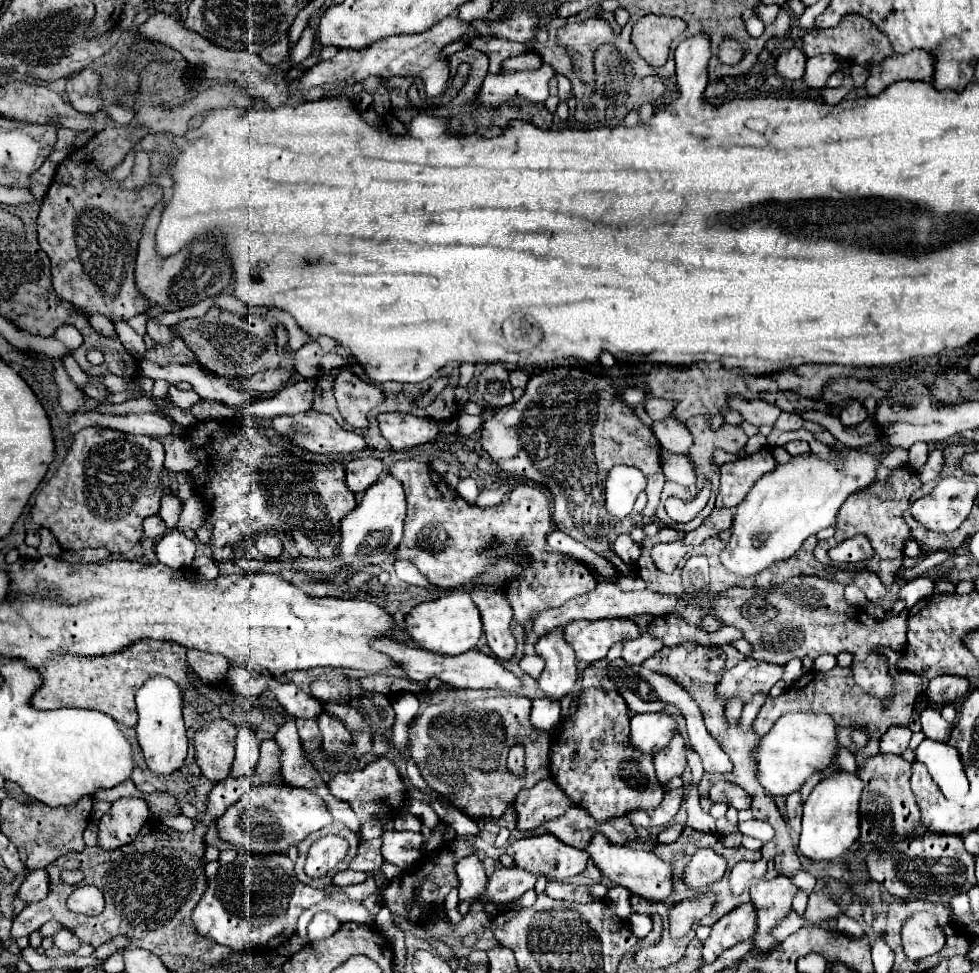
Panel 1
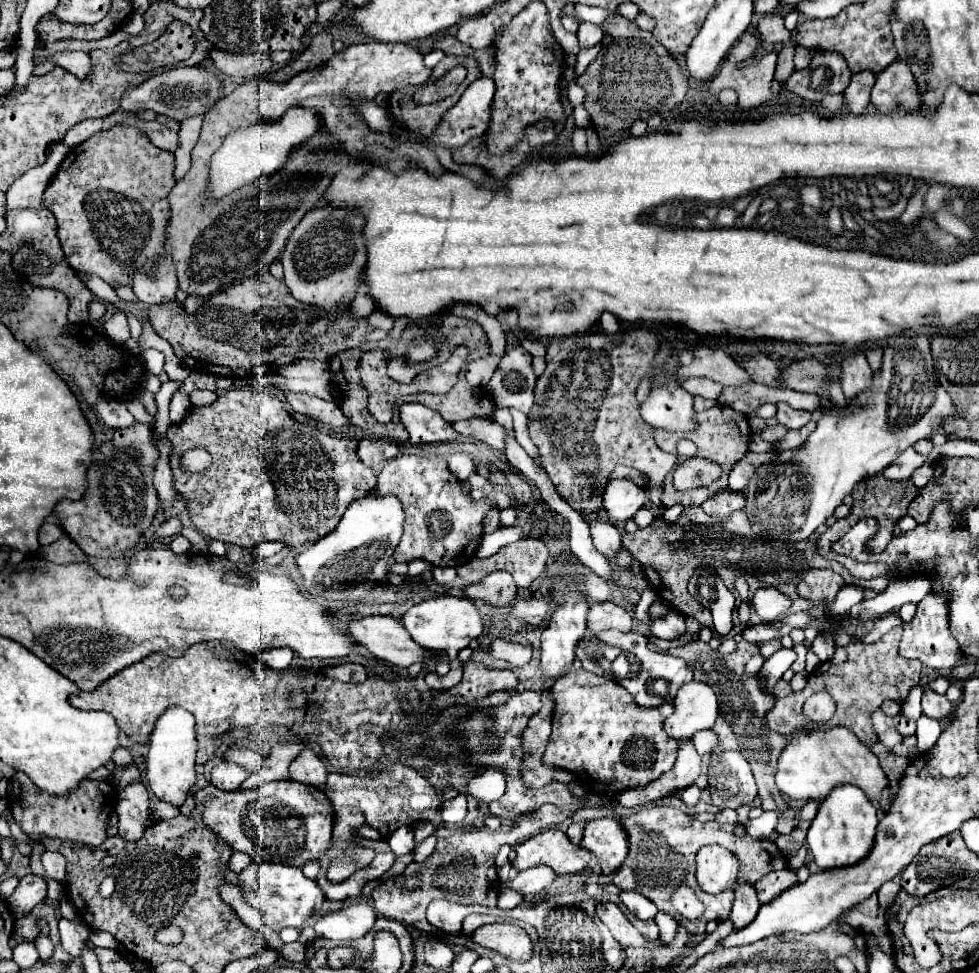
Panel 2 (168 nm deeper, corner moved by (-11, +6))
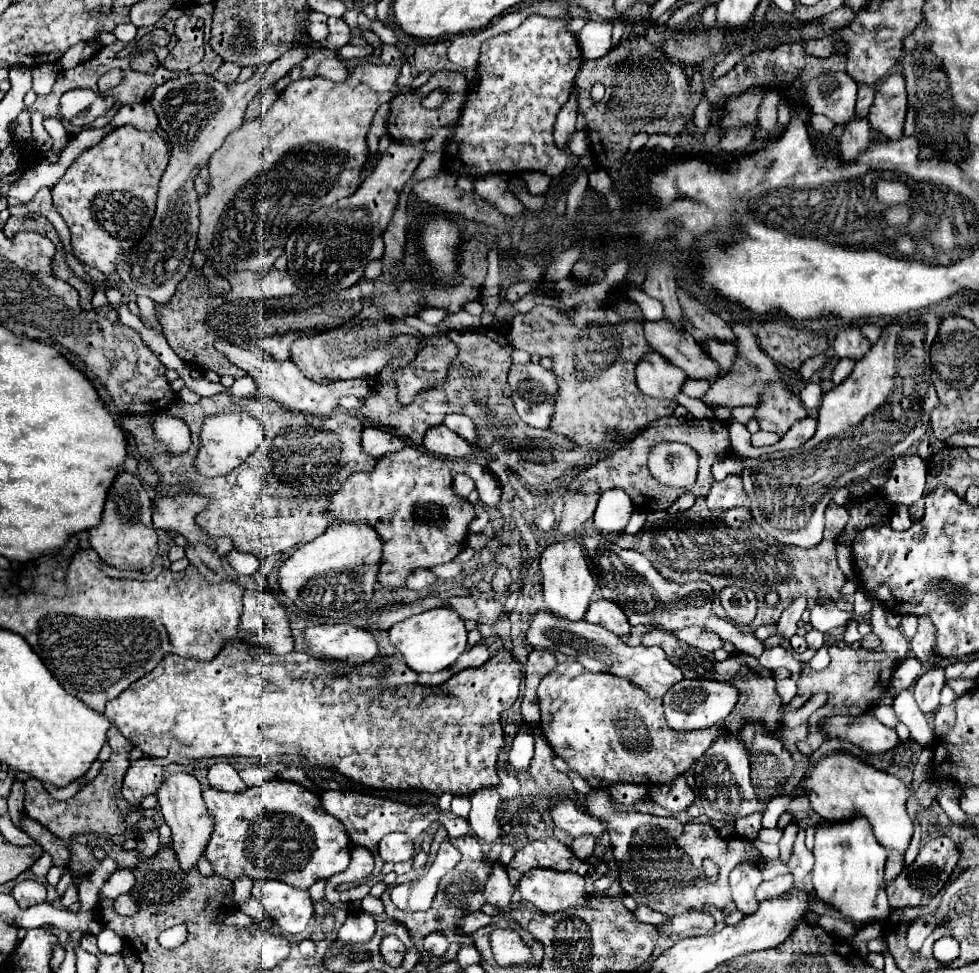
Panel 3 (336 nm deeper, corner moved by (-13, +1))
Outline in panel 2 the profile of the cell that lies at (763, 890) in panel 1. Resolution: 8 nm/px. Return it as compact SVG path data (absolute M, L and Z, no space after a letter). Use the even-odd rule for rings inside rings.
M781 869L781 871L771 871L765 877L761 877L755 883L757 897L761 903L769 903L769 899L777 897L781 891L789 889L791 885L797 883L797 875L791 869Z

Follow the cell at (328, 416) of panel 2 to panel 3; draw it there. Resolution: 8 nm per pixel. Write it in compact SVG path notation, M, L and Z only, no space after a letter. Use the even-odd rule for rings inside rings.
M217 340L215 348L219 352L223 352L223 356L227 356L235 366L243 368L255 380L260 396L267 396L267 398L271 398L271 400L279 402L281 406L285 406L289 410L295 410L295 412L307 412L307 414L315 414L315 416L327 416L327 414L333 412L333 408L337 404L335 400L341 394L359 394L359 386L357 384L367 384L365 380L347 380L347 382L331 382L331 384L311 382L311 380L307 380L299 372L299 368L291 360L277 362L275 358L271 358L269 354L265 354L257 346L245 350L245 348L233 346L233 344L225 342L225 340Z

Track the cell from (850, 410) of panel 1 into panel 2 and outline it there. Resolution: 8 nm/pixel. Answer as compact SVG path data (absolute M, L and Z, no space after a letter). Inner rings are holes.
M861 351L843 357L839 379L841 379L841 387L843 387L845 397L851 399L853 395L867 391L871 387L871 375L873 375L873 371Z

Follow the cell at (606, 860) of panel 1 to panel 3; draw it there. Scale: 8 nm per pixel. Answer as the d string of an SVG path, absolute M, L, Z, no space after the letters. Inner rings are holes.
M557 800L551 806L551 818L553 818L555 826L569 832L573 838L593 836L593 838L597 838L595 842L601 844L601 836L605 832L603 824L597 818L593 818L585 812L579 812L571 800Z

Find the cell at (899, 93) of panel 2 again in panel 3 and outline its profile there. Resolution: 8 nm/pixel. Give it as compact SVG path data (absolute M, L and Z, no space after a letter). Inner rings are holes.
M903 74L887 76L877 92L873 106L869 110L869 122L887 140L897 140L903 136L903 124L907 116L907 90Z

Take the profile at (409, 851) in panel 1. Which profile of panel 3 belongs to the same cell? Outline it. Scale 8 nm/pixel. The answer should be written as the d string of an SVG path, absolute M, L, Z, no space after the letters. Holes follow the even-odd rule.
M401 832L387 834L379 842L379 856L385 862L405 862L413 856L413 840L403 836Z

